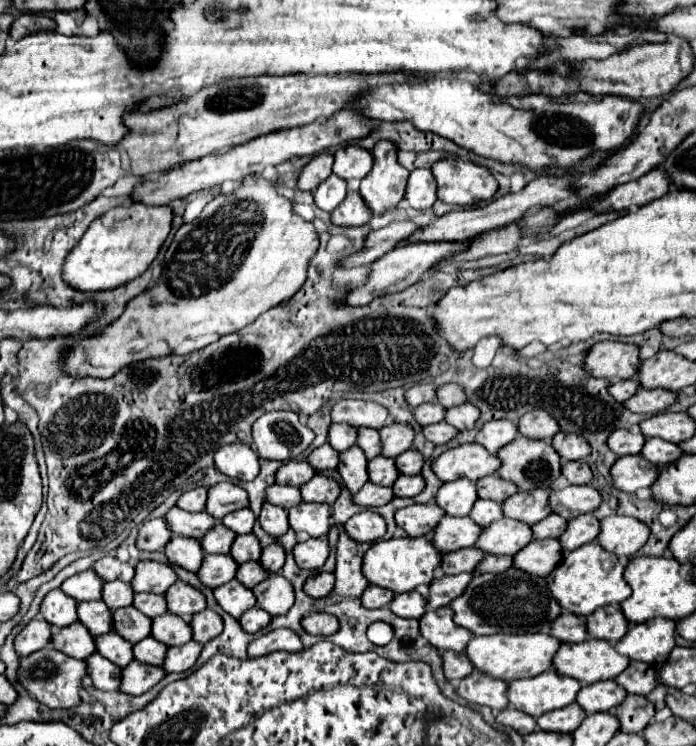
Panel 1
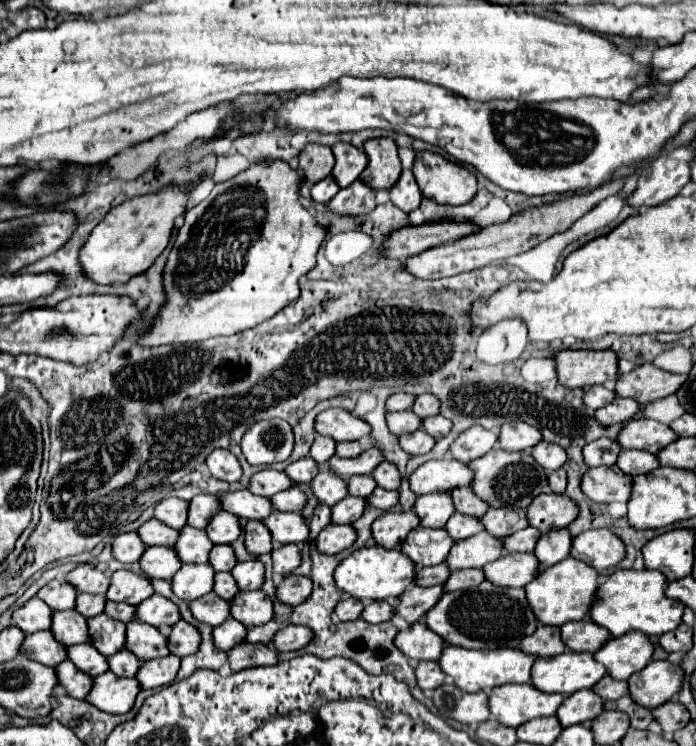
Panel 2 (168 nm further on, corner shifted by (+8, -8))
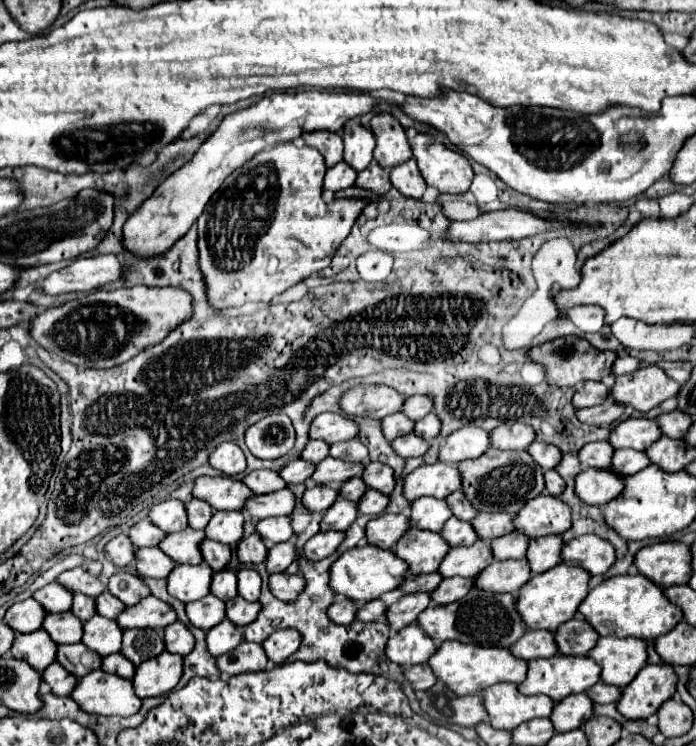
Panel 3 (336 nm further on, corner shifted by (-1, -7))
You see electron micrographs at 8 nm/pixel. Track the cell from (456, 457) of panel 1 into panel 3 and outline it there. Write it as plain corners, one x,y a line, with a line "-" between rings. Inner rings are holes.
438,461
434,465
422,465
404,477
404,497
408,501
424,495
446,499
456,489
462,489
462,479
458,467
452,463

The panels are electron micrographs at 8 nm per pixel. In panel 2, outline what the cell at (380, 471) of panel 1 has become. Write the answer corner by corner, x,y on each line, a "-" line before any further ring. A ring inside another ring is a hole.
351,476
349,478
349,494
351,496
363,496
369,498
375,490
375,478
373,476

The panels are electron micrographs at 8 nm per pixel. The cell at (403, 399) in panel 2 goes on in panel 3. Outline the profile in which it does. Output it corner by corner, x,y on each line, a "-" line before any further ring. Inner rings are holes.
356,385
342,393
338,405
348,417
384,419
400,411
404,397
388,385

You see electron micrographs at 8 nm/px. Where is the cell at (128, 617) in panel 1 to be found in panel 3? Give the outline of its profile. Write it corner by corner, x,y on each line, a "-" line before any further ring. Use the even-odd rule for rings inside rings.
94,615
90,621
84,623
82,643
88,649
100,653
102,657
110,653
118,653
120,643
122,643
122,629
112,619

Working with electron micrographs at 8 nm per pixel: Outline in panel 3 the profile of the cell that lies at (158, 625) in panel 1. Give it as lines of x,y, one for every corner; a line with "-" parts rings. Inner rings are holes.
126,629
122,633
120,653
134,665
152,659
164,651
164,639
154,629

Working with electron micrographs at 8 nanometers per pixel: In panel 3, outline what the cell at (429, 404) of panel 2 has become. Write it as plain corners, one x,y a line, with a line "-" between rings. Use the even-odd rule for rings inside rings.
414,395
414,397
408,397
408,399
404,401
402,413
408,415
408,419
418,421
418,419
422,419
424,415
428,415
432,409
434,409
432,399
428,399
426,395

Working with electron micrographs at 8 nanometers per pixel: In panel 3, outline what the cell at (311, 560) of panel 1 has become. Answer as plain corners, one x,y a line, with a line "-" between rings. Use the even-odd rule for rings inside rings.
292,541
286,543
276,543
268,549
266,555
266,571
268,573
282,573
286,567
296,559
296,549

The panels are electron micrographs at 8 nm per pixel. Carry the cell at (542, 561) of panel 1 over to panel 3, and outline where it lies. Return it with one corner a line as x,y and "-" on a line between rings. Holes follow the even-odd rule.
526,559
494,561
478,577
474,577
474,587
492,593
512,593
516,595
524,583
532,577

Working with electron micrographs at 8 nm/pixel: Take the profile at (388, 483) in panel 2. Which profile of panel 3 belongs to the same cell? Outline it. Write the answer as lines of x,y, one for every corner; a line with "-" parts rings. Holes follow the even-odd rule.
368,463
364,467
362,479
370,489
376,489
384,495
390,495
392,489
394,489
394,483
396,483
394,481
394,471
384,463

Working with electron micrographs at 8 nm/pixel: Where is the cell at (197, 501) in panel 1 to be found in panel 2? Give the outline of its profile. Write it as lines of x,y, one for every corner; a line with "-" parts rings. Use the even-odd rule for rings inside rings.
179,498
161,500
155,508
155,518
171,528
183,528
187,524
187,502

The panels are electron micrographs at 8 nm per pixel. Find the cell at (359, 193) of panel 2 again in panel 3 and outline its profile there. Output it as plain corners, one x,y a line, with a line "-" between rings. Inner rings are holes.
376,161
370,163
364,171
358,173
358,179
356,179
356,187
360,189
366,189
374,195
386,195
392,187
390,183
390,177
388,177
388,171
384,171

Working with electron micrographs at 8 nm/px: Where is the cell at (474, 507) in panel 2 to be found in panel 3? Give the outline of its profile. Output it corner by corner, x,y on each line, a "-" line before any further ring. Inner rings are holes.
458,489
458,491
454,491
448,499
446,499
446,503
448,503
448,507
450,507
450,511
454,513
454,517
458,517
458,519
464,519
464,521
472,521
474,517
476,517
476,509
466,501
466,497
464,497
464,493

